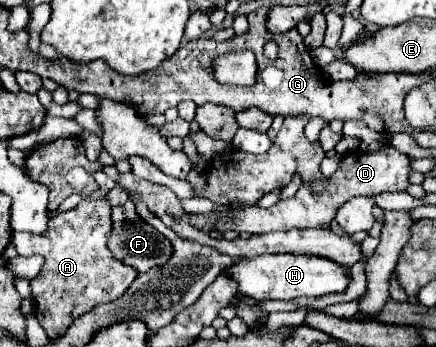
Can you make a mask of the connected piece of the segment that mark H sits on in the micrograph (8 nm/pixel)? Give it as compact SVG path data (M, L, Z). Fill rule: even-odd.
M263 255L257 259L241 259L231 267L231 277L239 283L239 295L249 295L257 301L269 299L297 299L297 297L323 297L329 293L345 293L351 283L349 269L333 263L331 259L321 259L319 255ZM261 289L267 289L267 295L257 297Z

